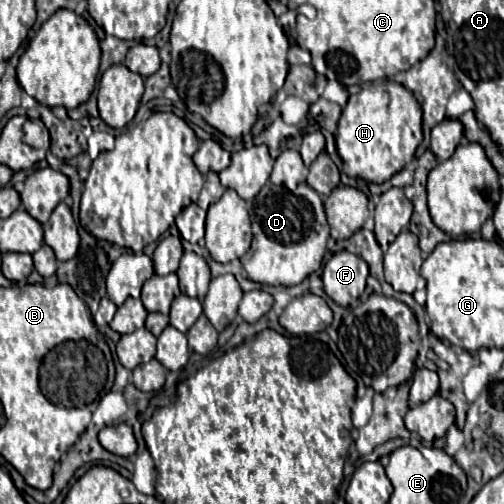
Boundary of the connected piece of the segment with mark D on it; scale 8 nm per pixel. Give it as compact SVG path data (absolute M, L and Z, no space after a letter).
M266 183L256 195L250 215L254 239L248 253L240 259L248 279L262 285L290 287L302 283L308 275L322 267L330 229L322 197L308 187L308 183L300 183L296 191Z

